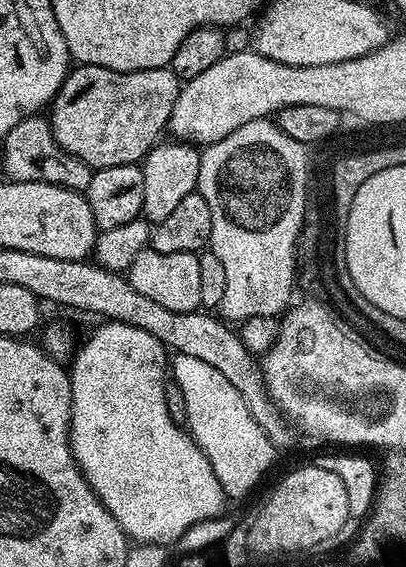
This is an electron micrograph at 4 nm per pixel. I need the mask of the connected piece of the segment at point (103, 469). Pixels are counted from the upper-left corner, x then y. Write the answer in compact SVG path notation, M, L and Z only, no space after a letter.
M113 321L99 324L83 343L81 340L72 356L74 367L69 368L72 389L70 448L74 460L104 509L116 517L120 529L135 544L174 545L190 526L221 516L228 497L193 435L172 421L168 413L164 401L168 375L162 372L162 366L168 363L168 349L152 337L152 333L144 333L144 329L136 329L136 325Z

